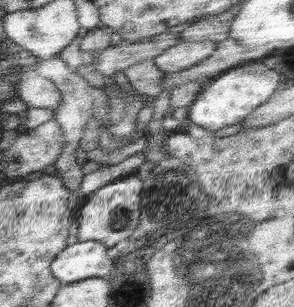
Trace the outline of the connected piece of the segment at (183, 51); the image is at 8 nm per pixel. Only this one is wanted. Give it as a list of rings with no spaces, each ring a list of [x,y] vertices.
[[[215,40],[179,42],[153,59],[155,66],[164,72],[189,69],[191,65],[207,59],[218,43]]]

